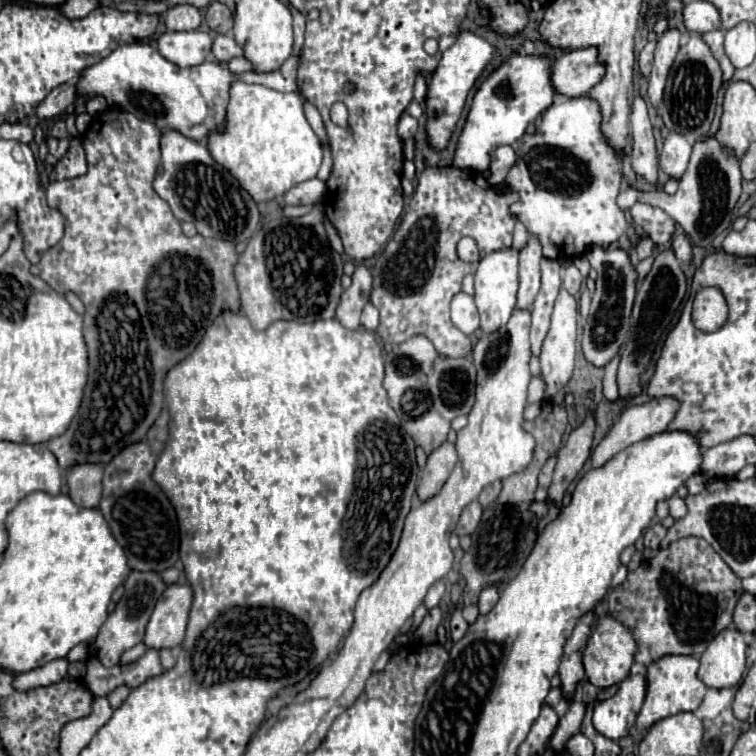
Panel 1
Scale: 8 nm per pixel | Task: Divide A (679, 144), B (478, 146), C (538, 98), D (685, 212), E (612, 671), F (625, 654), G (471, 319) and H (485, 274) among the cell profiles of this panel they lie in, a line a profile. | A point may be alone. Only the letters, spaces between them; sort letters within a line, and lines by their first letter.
A
B C
D
E F
G
H

